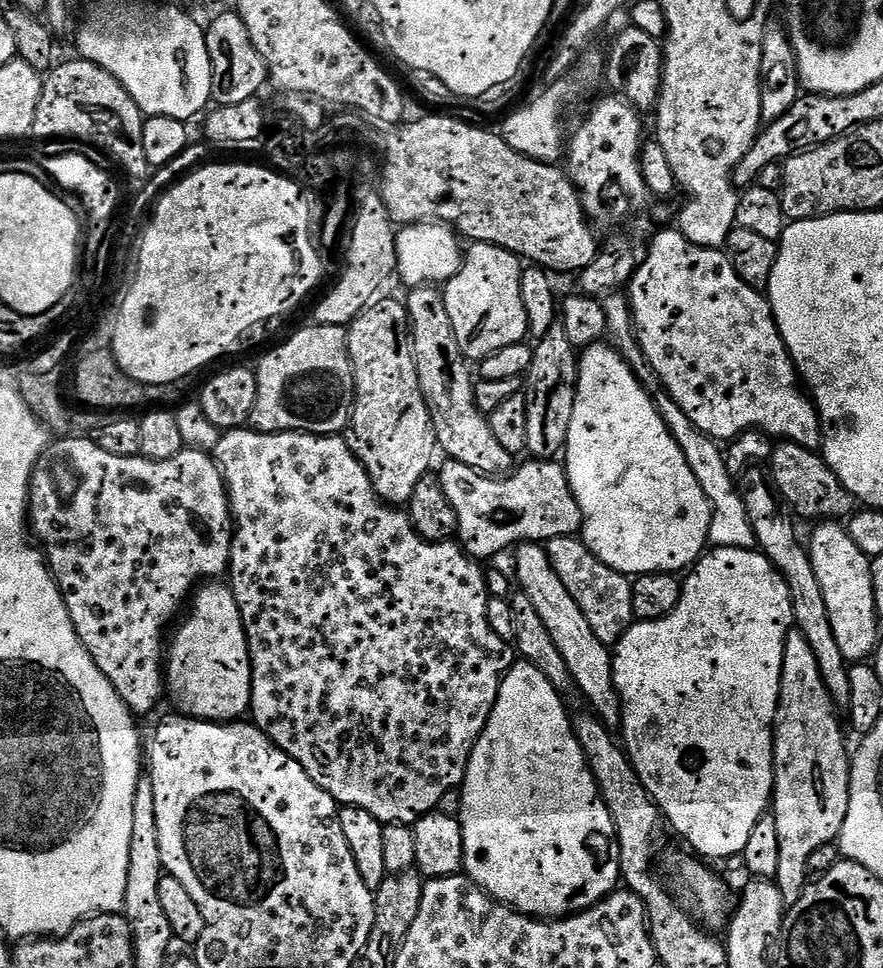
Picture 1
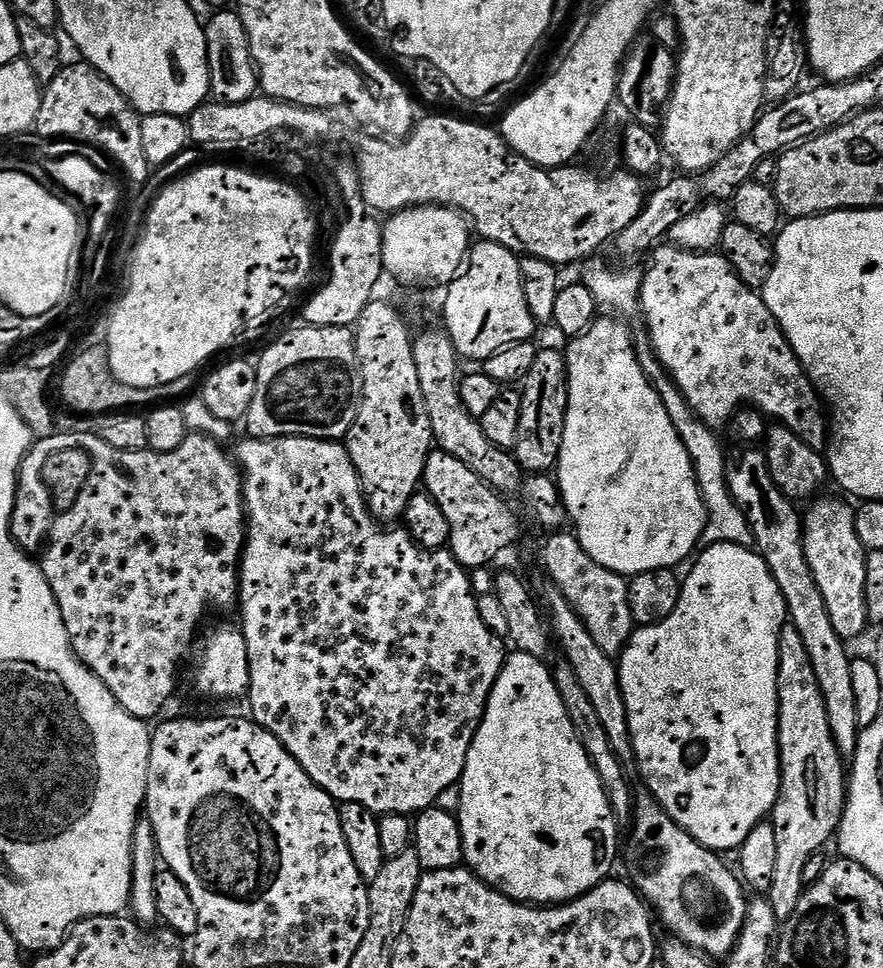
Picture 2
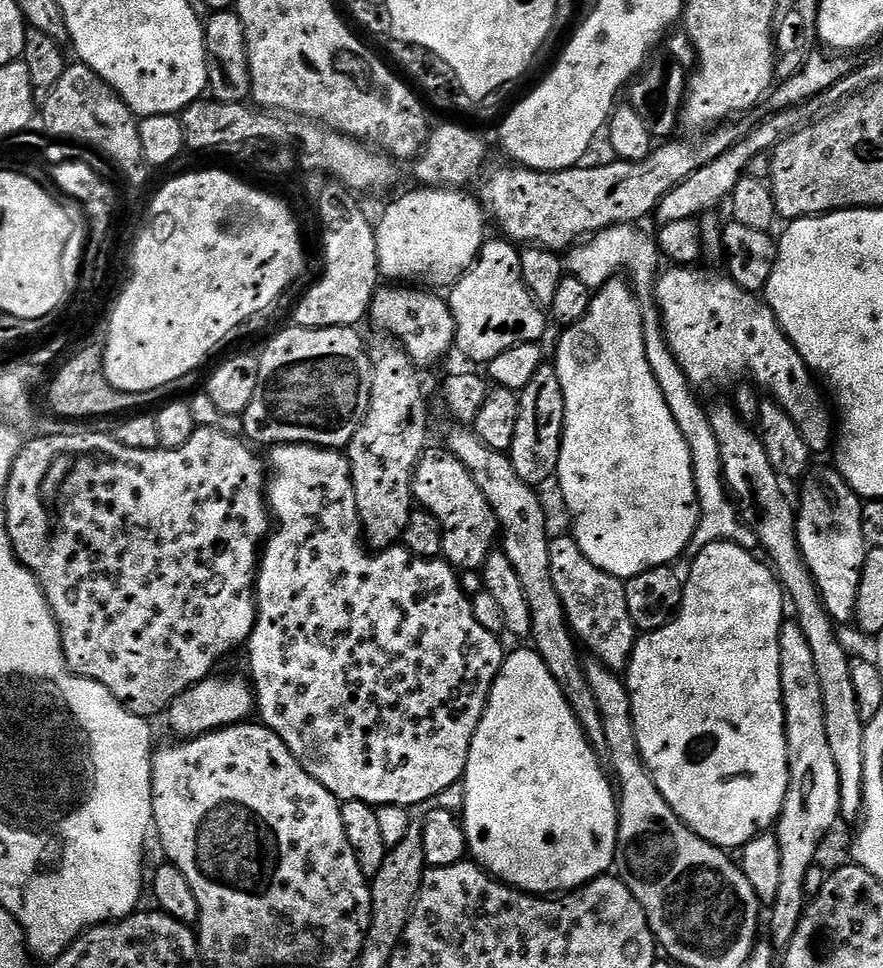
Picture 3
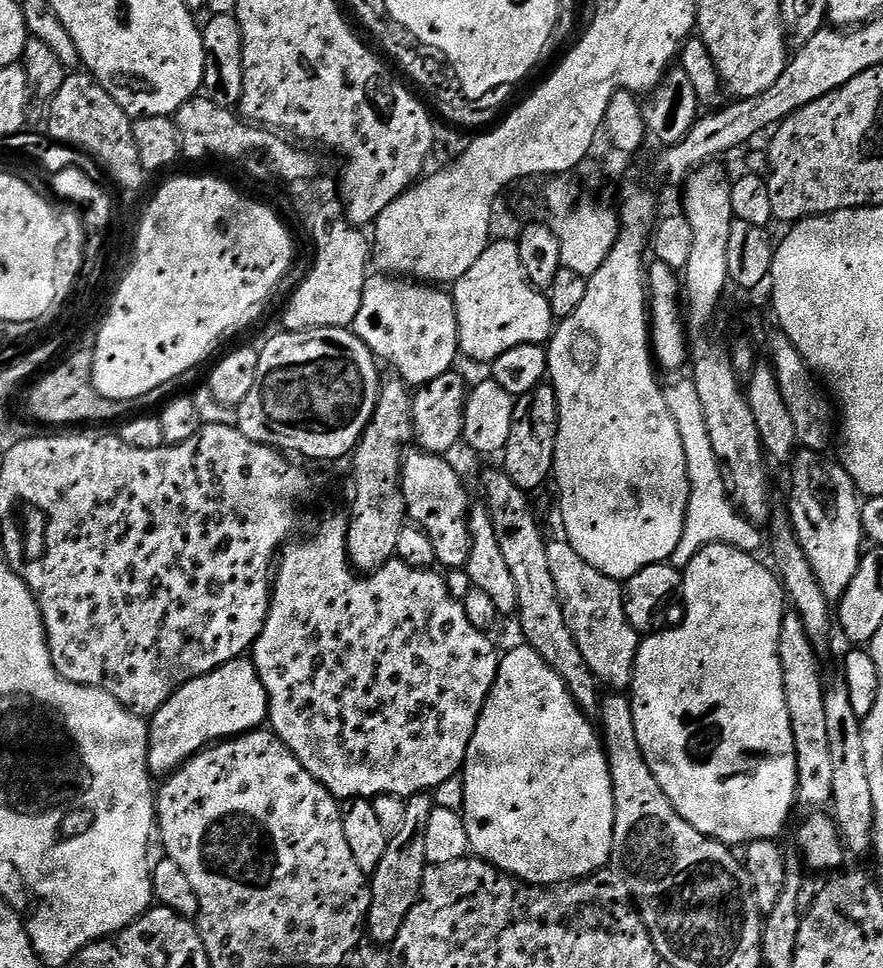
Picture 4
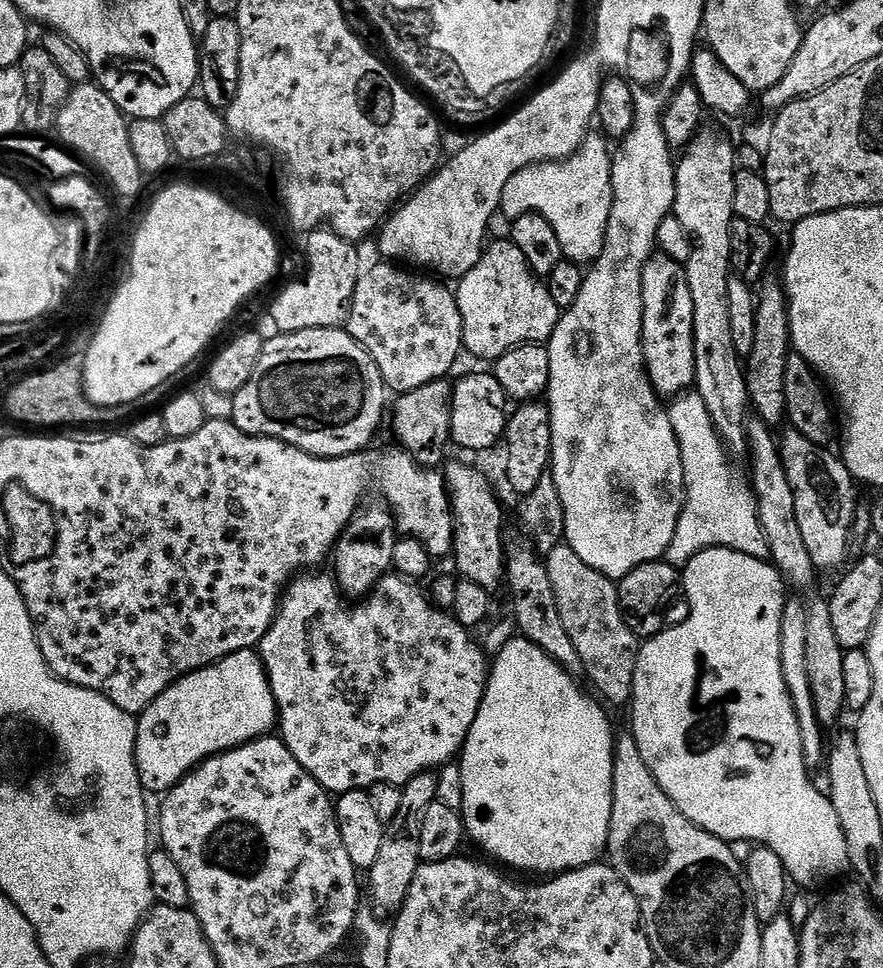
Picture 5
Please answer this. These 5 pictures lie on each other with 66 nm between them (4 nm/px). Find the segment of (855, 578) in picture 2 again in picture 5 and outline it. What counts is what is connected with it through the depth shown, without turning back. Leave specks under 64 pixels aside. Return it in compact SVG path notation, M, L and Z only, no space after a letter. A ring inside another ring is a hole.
M788 430L785 436L779 437L782 462L786 466L786 478L790 478L790 490L794 490L794 510L798 514L798 526L802 530L802 538L806 542L806 550L810 550L810 558L817 569L836 568L848 556L848 543L854 540L856 523L856 488L850 470L839 455L831 451L831 447L815 444L806 438L806 434Z

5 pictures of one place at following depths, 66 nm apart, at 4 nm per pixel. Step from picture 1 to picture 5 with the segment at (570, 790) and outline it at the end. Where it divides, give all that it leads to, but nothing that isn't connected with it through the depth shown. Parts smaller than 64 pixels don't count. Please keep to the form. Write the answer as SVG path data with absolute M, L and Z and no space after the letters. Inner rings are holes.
M514 638L506 642L506 646L502 646L502 650L491 661L488 685L484 691L482 706L478 710L478 718L474 718L474 726L470 726L464 751L458 757L462 774L462 815L465 833L471 839L473 836L493 856L493 861L501 860L520 872L541 872L541 877L548 878L575 868L585 868L597 863L605 855L608 847L612 817L612 779L616 765L616 736L614 731L612 732L612 724L608 721L607 714L604 713L605 705L591 691L583 692L580 683L581 681L564 669L553 656L546 654L546 650L534 646L534 642L523 638Z

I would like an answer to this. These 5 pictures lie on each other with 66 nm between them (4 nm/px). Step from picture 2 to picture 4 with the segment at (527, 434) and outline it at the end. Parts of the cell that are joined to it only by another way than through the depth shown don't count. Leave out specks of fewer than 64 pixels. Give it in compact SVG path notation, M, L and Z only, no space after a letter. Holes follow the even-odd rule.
M551 383L540 384L534 390L522 394L516 400L514 406L514 423L510 426L510 442L506 442L502 453L502 471L508 475L522 491L529 494L535 493L535 488L540 488L544 483L549 483L553 475L554 454L556 453L556 439L558 438L558 426L560 425L560 407L556 401L556 392L552 389Z

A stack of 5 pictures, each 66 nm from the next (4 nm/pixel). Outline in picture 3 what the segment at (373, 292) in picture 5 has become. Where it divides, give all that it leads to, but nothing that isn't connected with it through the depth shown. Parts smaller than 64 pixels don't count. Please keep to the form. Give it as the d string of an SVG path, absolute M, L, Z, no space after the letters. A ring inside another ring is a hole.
M384 286L372 298L370 320L384 331L417 369L436 364L456 342L456 323L449 301L420 286Z

